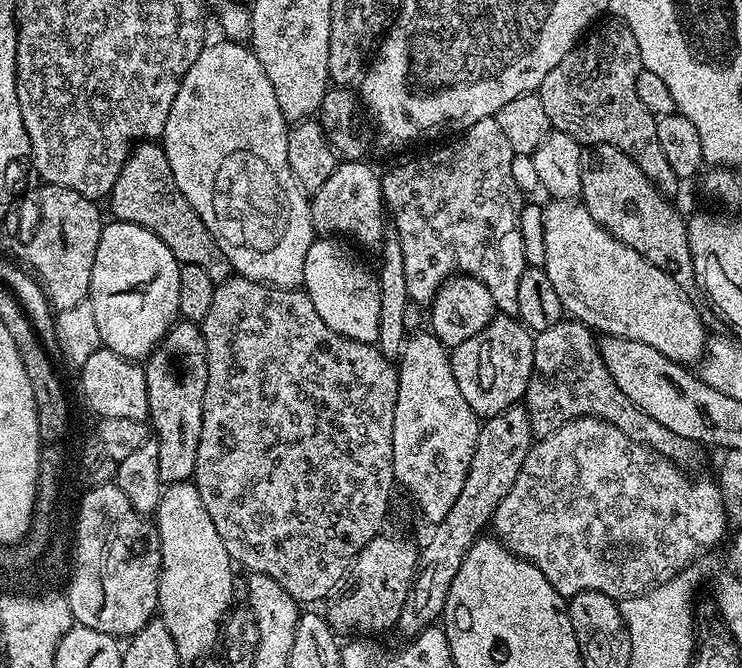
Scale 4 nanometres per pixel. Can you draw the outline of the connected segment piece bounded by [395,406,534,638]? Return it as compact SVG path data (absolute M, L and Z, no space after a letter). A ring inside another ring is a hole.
M527 407L507 408L502 410L502 414L489 416L481 423L478 442L474 446L474 458L470 458L470 470L466 474L466 482L462 482L462 494L458 494L446 518L442 518L442 522L431 529L424 548L422 544L419 549L412 589L395 626L395 631L401 632L404 638L424 632L443 617L446 594L450 594L450 582L454 582L454 574L458 574L462 558L466 558L472 543L480 539L491 525L493 514L498 510L502 498L510 494L510 486L514 486L514 478L518 478L518 470L522 470L522 462L526 462L526 454L533 443Z

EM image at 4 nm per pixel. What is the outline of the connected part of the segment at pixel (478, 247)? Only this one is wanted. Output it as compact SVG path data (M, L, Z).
M493 118L474 122L474 126L444 143L436 146L441 148L434 149L429 156L408 160L383 173L380 182L391 227L392 224L396 227L395 239L402 246L402 270L406 270L408 299L413 304L431 305L432 299L453 276L467 274L483 282L486 290L490 290L490 298L494 298L497 313L519 317L518 278L526 267L520 233L520 211L526 200L520 197L520 184L512 173L514 153L510 141Z

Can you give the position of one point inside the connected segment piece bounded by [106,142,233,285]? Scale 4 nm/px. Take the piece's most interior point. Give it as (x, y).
(144, 193)

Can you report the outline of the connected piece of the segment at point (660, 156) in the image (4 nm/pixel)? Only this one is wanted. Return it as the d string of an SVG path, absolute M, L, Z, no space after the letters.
M611 23L589 31L570 54L546 74L538 89L546 118L550 118L555 131L570 134L581 145L605 144L622 150L663 196L676 198L682 182L658 142L657 117L652 116L638 98L636 83L642 67L638 41L624 24Z

